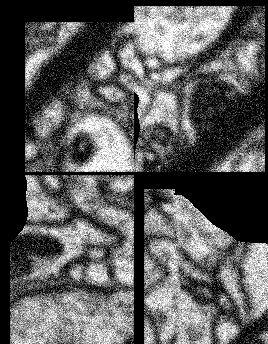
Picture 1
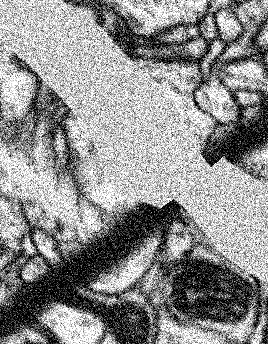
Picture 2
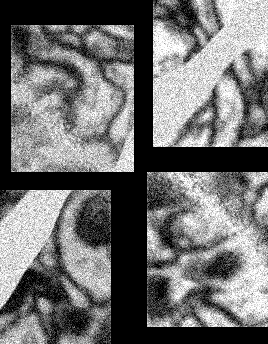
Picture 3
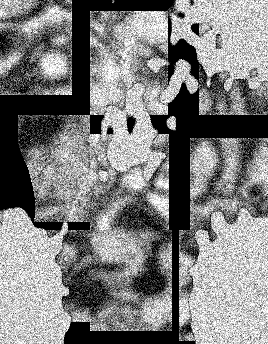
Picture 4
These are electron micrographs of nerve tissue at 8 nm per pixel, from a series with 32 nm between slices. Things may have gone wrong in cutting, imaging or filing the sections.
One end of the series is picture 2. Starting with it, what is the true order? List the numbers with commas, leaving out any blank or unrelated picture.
2, 4, 3, 1

